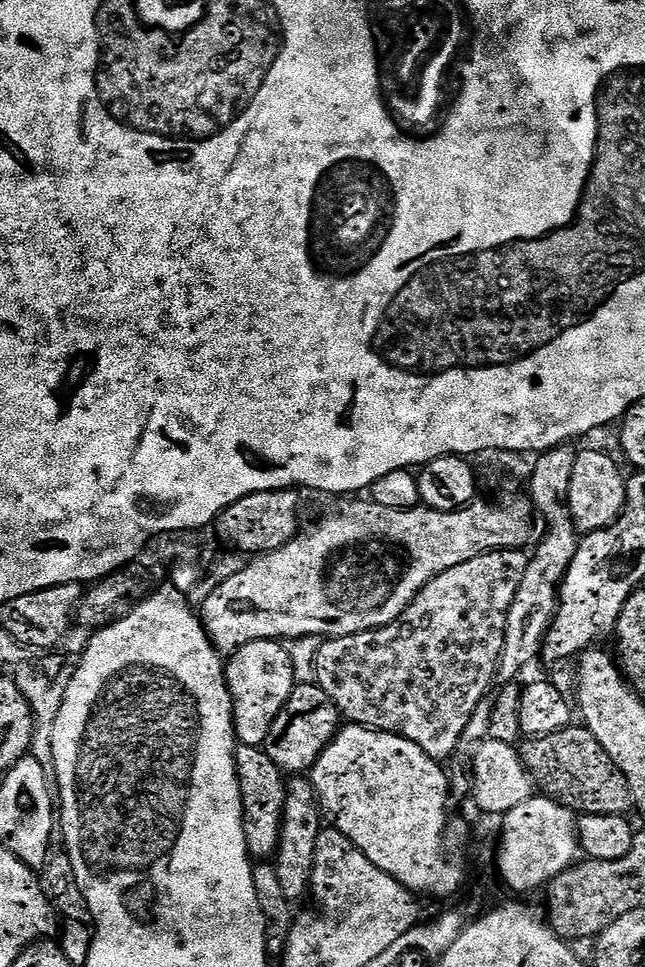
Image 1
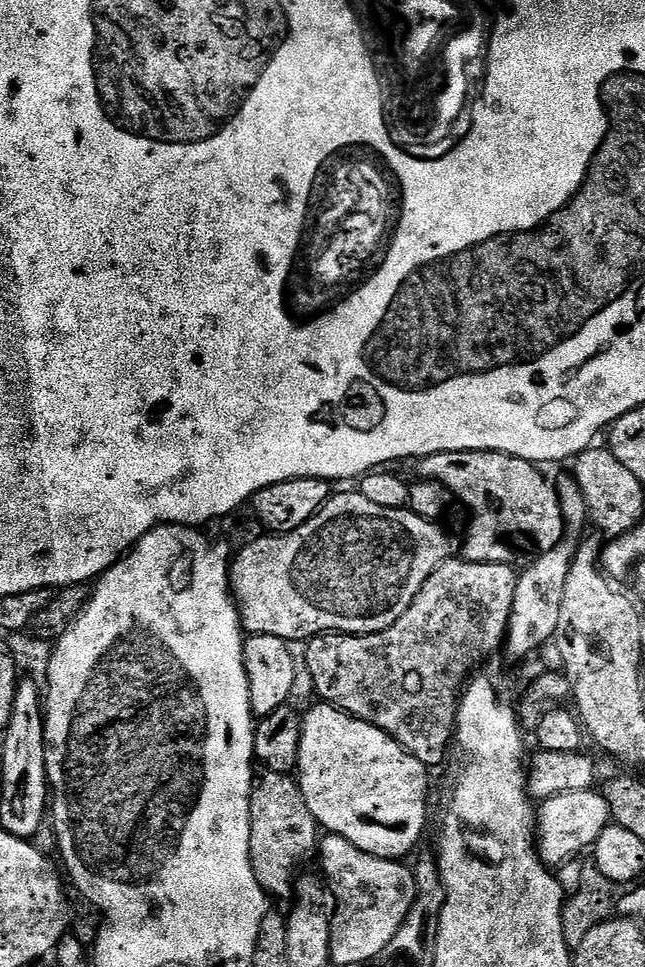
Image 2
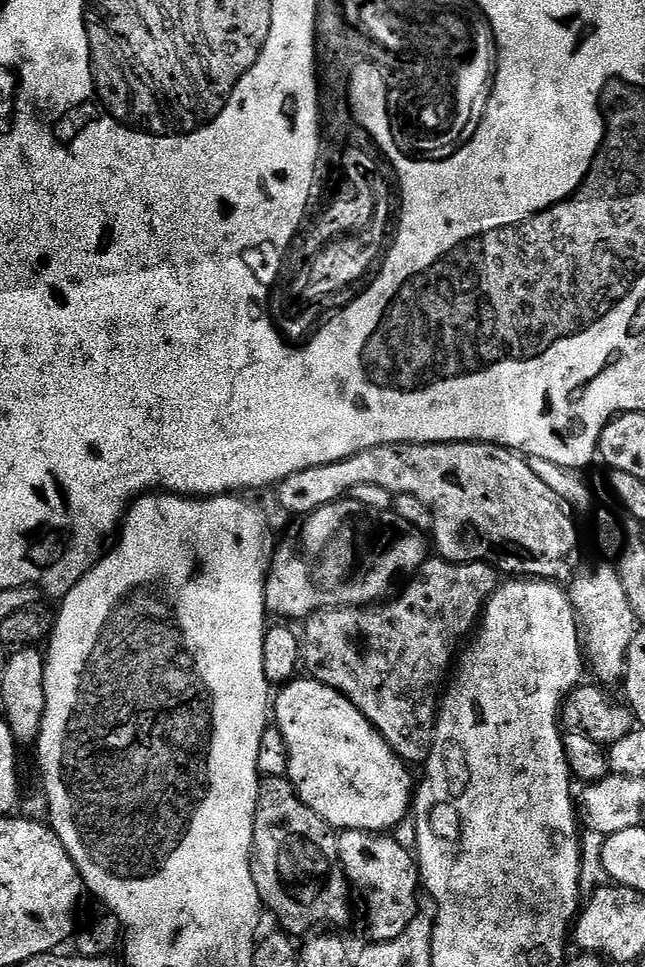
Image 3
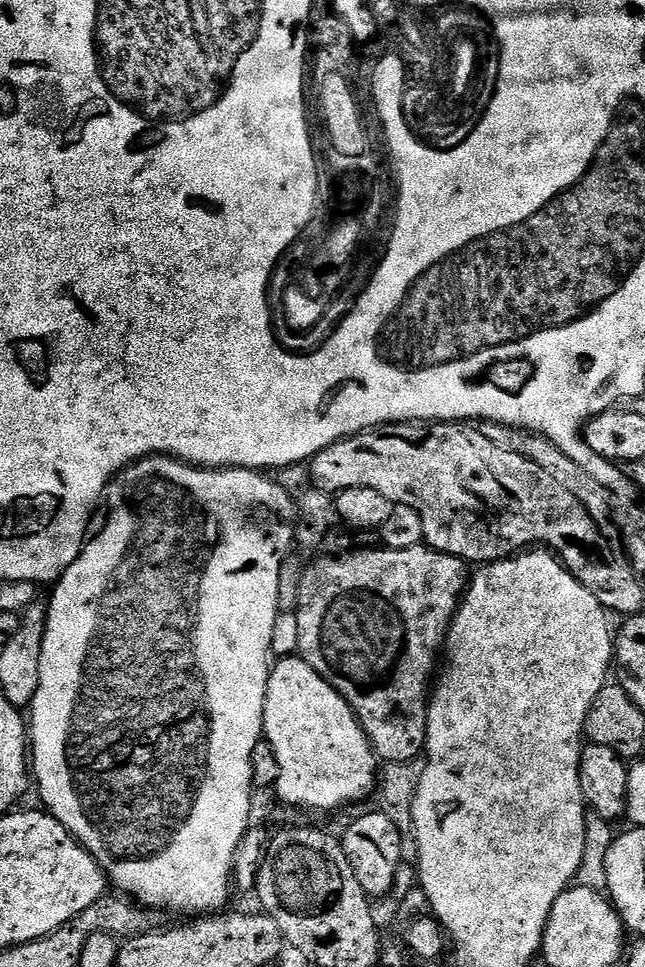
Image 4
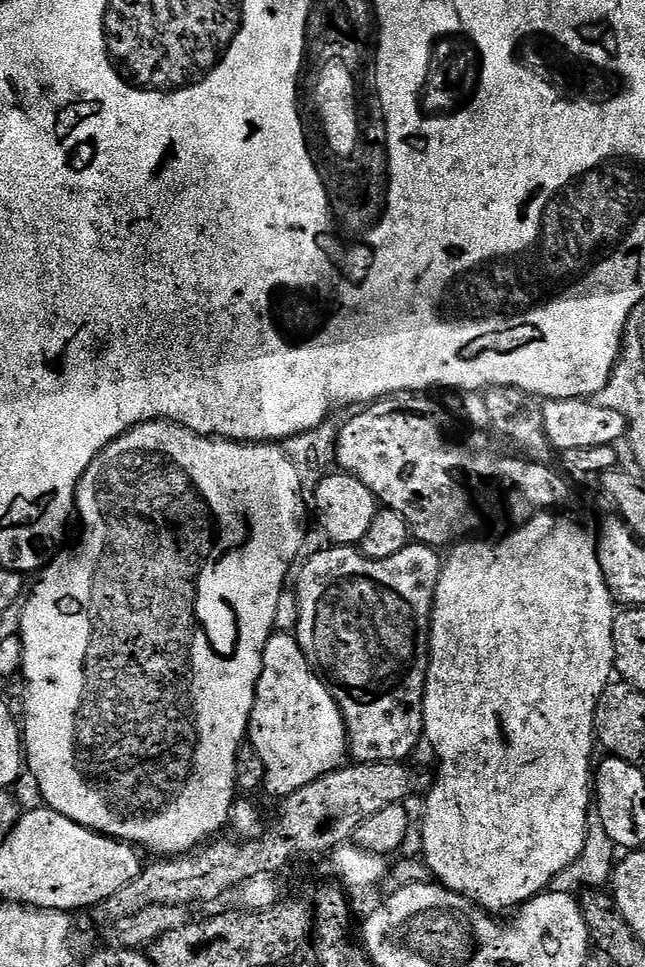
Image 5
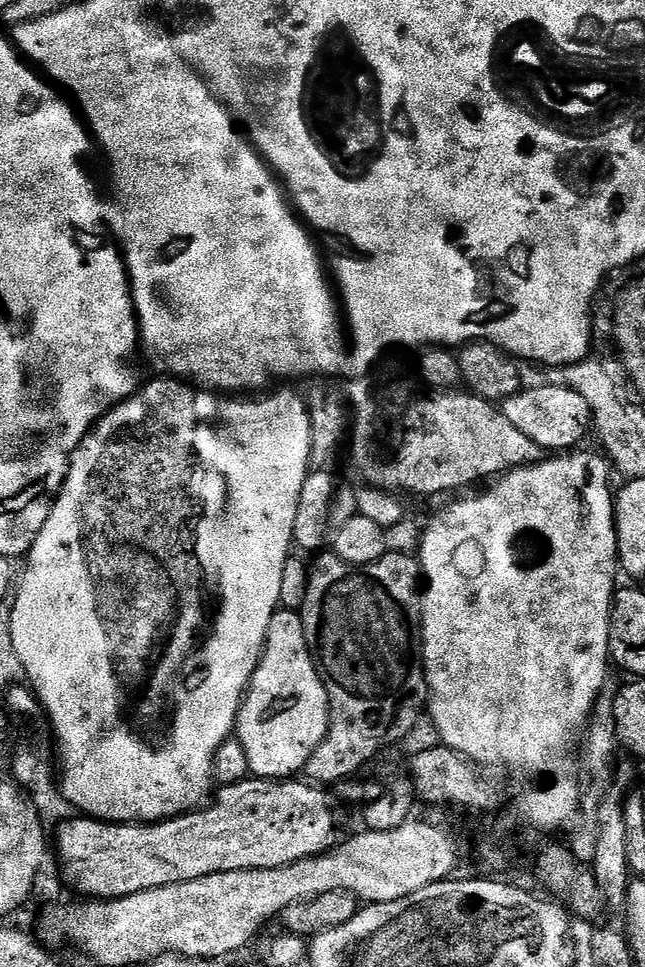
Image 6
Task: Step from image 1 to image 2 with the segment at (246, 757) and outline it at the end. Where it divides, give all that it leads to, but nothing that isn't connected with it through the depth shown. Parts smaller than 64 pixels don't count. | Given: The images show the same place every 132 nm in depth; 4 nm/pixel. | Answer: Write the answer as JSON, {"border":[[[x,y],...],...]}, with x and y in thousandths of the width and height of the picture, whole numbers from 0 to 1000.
{"border":[[[414,796],[405,799],[405,802],[402,799],[395,804],[388,829],[391,899],[417,928],[451,928],[462,903],[473,897],[470,893],[482,885],[485,887],[491,880],[493,853],[474,834],[474,825],[468,821],[464,810],[448,799]]]}

